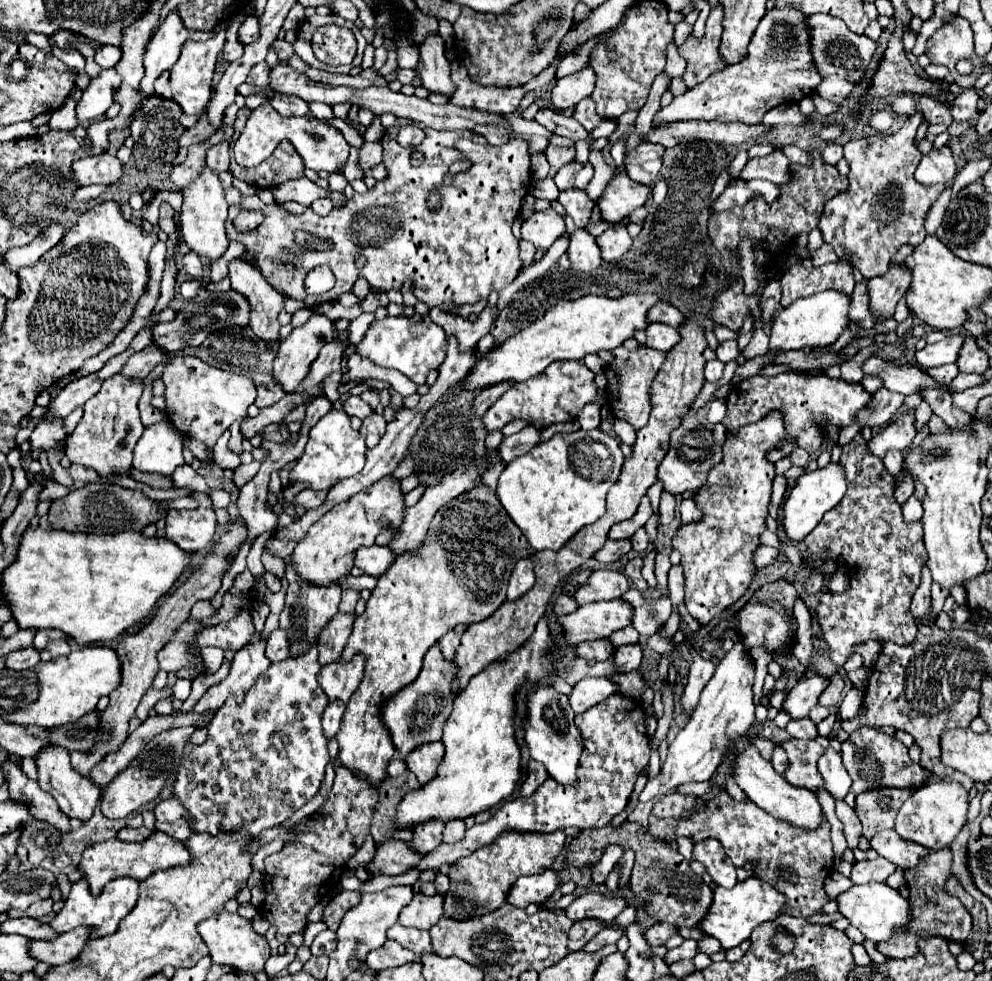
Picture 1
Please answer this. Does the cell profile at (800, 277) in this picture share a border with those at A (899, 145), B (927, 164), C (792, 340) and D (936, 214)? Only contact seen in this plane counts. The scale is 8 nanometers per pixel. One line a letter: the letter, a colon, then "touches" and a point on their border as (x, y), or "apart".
A: touches (847, 261)
B: apart
C: touches (818, 292)
D: apart

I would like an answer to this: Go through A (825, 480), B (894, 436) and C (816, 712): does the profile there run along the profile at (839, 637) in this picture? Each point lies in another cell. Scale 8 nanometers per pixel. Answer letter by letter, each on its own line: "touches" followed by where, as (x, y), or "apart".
A: touches (835, 505)
B: touches (872, 453)
C: apart

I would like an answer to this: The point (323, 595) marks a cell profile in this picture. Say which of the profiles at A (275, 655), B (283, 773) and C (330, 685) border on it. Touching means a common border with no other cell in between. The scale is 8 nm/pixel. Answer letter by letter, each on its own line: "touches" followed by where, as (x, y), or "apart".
A: touches (288, 639)
B: touches (304, 652)
C: apart

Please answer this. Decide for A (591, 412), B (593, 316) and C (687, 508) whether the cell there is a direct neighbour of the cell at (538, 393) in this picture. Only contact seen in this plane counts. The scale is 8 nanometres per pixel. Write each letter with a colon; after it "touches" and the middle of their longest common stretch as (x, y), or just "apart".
A: touches (586, 405)
B: touches (547, 368)
C: apart

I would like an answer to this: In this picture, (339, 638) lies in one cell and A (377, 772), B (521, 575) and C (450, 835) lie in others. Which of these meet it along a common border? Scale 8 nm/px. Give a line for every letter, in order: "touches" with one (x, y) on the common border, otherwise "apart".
A: touches (352, 626)
B: apart
C: apart

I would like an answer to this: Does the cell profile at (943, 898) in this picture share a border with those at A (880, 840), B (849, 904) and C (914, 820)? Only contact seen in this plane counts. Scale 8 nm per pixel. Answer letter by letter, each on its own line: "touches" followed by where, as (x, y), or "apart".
A: touches (919, 861)
B: touches (904, 930)
C: touches (941, 849)

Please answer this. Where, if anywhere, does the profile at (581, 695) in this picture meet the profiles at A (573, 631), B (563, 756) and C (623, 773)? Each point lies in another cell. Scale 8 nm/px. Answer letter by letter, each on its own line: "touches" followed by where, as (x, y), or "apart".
A: apart
B: touches (570, 706)
C: touches (598, 703)

